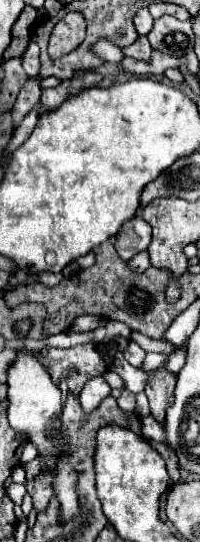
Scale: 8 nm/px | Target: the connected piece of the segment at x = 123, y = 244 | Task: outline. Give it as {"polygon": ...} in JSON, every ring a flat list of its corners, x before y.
{"polygon":[[136,213,136,217,132,217,132,221,126,221,120,227,114,247,124,261,130,261,136,253,144,251,150,245,150,239,152,239,150,225]]}

